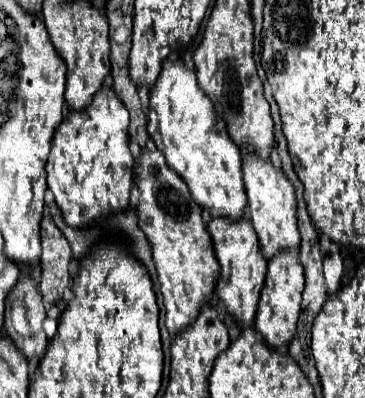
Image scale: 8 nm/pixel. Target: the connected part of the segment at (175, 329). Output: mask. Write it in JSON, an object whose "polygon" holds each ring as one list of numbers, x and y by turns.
{"polygon":[[146,148,140,152,138,190,140,228,152,244,152,256,166,306,166,328,172,336,178,336,184,328,194,324,200,310,212,302,216,278,220,276,220,264,204,224,200,204,192,200,184,180,180,180,180,176,168,168,160,150]]}

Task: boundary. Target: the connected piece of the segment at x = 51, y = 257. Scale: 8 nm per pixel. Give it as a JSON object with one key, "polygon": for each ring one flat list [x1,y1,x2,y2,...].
{"polygon":[[50,216,42,218,42,256,40,256,40,292,44,302,56,304,64,290,70,284,68,262,72,258,72,250,64,234,56,228]]}

